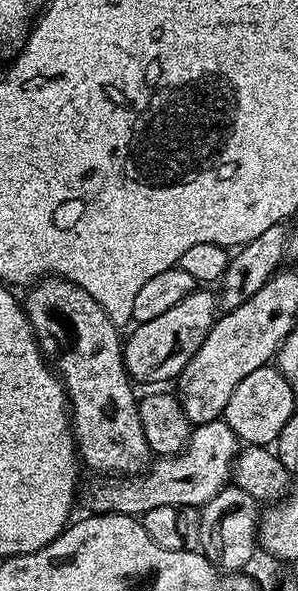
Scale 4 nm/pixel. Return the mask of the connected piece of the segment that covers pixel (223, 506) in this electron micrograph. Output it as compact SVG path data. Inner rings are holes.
M227 486L221 488L206 504L201 505L198 516L197 547L211 562L224 572L242 572L253 558L258 543L259 501L244 490Z

